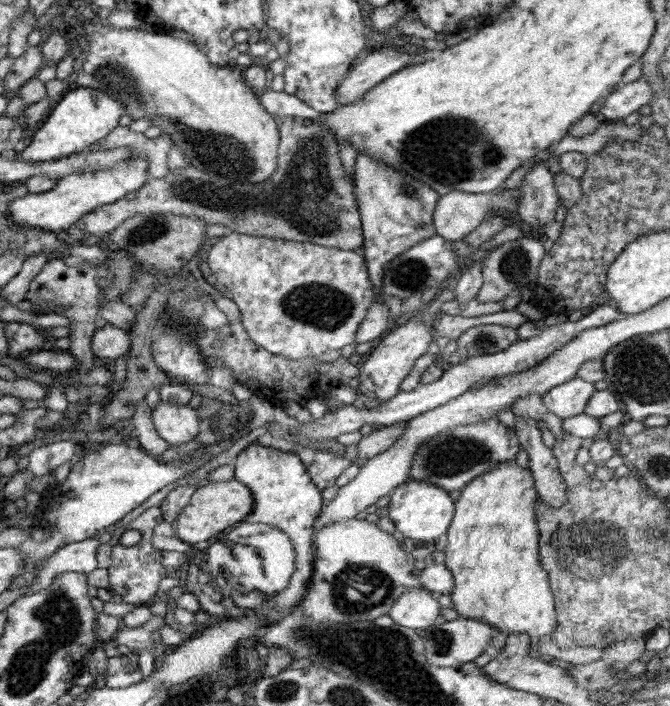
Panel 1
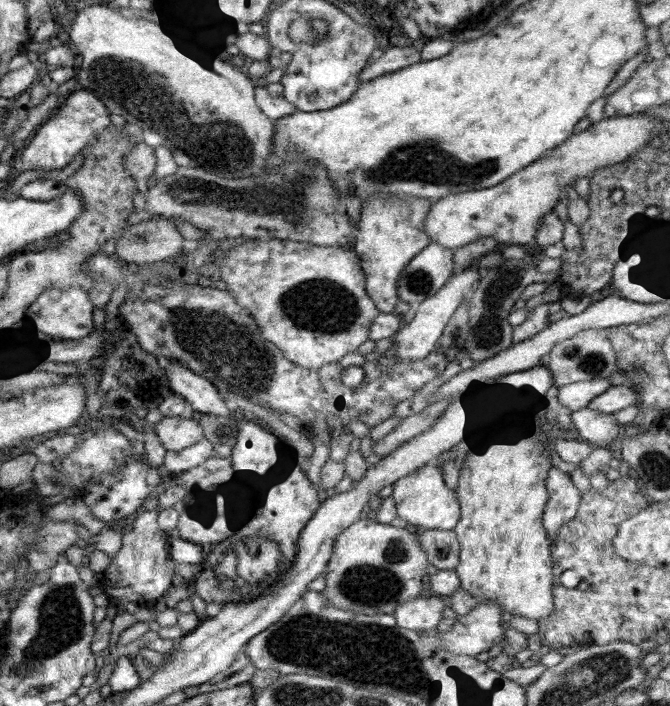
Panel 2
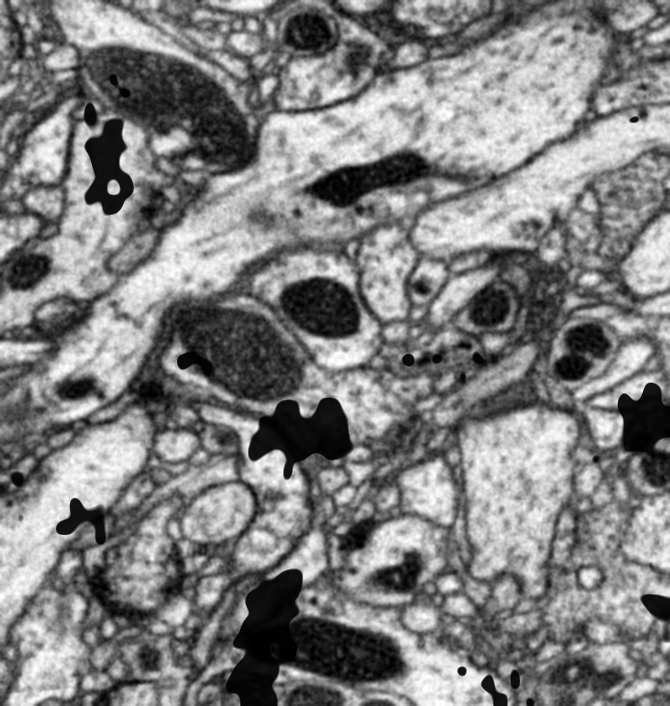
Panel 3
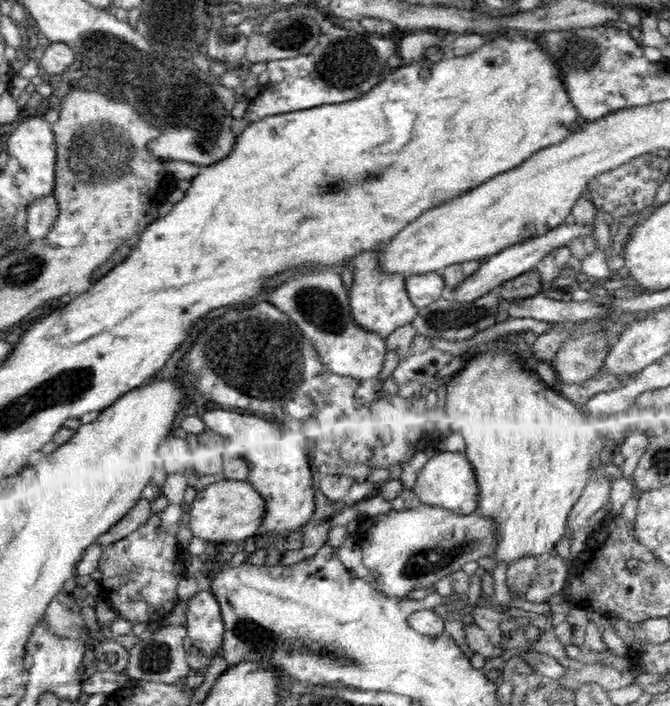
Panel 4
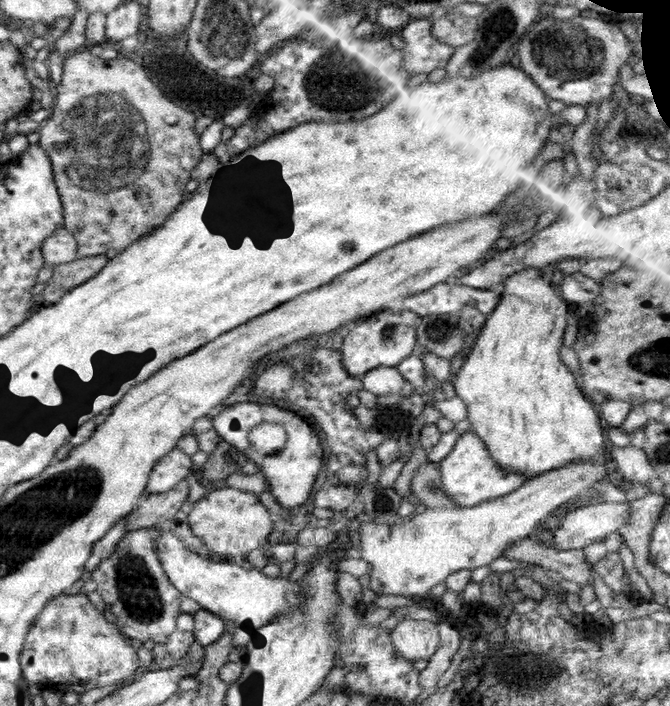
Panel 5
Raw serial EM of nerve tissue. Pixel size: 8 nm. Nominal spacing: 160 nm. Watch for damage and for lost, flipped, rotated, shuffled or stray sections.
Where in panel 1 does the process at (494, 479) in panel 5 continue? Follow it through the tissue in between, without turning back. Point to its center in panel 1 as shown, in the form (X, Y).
(421, 511)

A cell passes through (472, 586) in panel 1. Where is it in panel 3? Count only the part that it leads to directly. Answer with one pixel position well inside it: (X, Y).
(518, 475)

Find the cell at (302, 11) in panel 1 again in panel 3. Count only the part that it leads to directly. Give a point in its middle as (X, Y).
(308, 83)

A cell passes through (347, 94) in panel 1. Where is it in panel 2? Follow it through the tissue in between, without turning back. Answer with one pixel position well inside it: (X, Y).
(395, 59)

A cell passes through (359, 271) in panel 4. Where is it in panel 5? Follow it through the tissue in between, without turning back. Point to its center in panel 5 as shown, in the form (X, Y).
(381, 341)

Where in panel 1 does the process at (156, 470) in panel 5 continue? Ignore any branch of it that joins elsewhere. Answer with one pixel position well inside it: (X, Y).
(177, 423)

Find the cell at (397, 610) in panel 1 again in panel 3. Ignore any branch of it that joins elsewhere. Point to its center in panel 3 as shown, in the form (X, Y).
(424, 619)

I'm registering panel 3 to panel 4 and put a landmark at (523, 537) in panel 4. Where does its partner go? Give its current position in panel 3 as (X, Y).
(519, 538)

